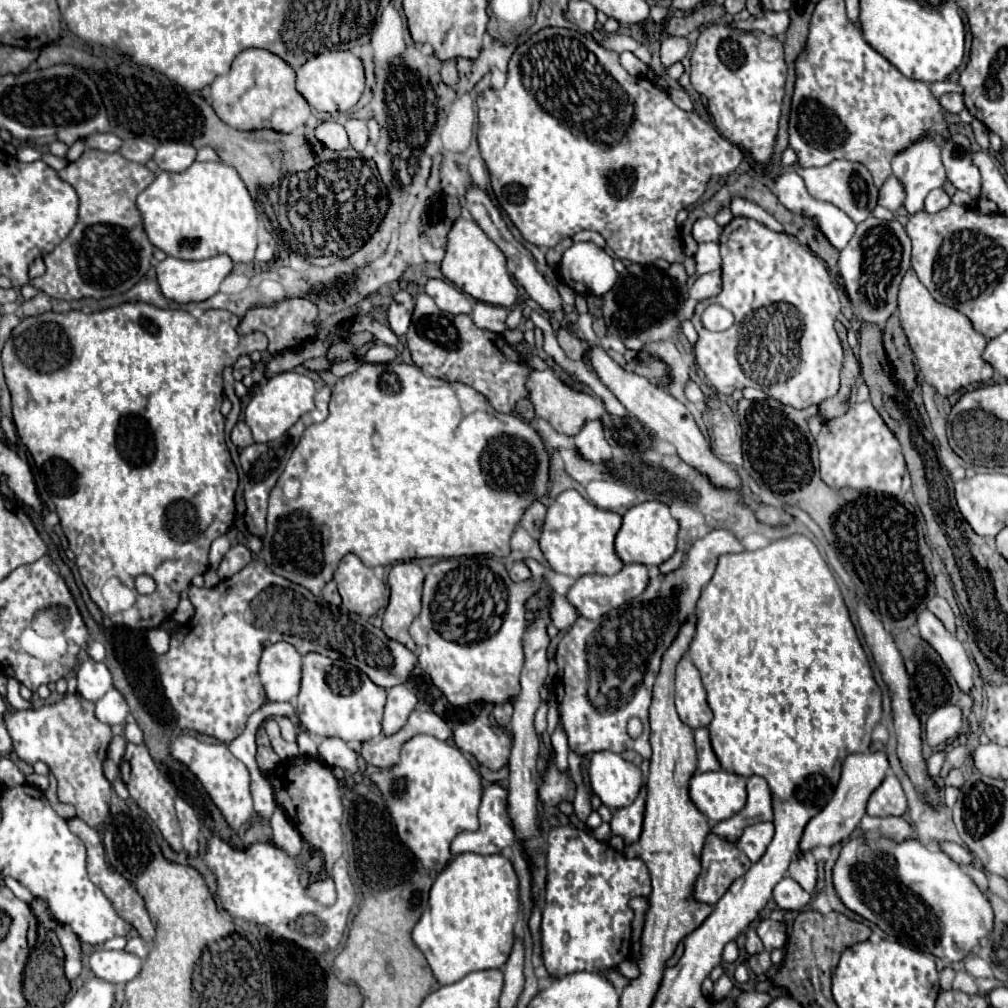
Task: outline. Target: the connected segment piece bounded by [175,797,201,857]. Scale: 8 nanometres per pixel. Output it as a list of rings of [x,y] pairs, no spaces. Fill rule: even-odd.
[[[181,797],[175,799],[175,809],[177,809],[177,817],[179,817],[179,823],[181,823],[181,829],[183,829],[183,847],[189,855],[197,857],[199,855],[199,829],[201,829],[201,823],[193,811],[193,807],[189,803],[185,803]]]

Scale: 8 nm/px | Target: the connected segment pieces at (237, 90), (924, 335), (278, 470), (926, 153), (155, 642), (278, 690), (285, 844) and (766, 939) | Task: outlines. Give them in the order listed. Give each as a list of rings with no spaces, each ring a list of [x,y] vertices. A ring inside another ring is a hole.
[[[245,49],[235,57],[231,71],[211,83],[211,105],[221,121],[241,131],[273,129],[293,133],[311,115],[309,103],[295,89],[295,71],[265,49]]]
[[[913,269],[905,273],[899,287],[899,321],[925,381],[933,385],[939,395],[949,397],[961,387],[989,381],[993,377],[993,367],[981,357],[987,339],[973,329],[971,321],[963,313],[937,303],[915,277]]]
[[[325,385],[321,391],[317,391],[315,395],[315,409],[305,413],[287,433],[285,433],[285,439],[277,439],[277,441],[269,441],[269,443],[253,443],[251,447],[243,449],[241,455],[239,455],[239,461],[241,461],[241,467],[245,471],[245,501],[247,501],[247,511],[245,511],[245,523],[249,527],[249,531],[257,537],[263,537],[265,535],[265,517],[267,517],[267,499],[269,499],[269,493],[273,489],[273,485],[277,483],[279,475],[283,473],[285,469],[285,463],[289,461],[295,445],[299,443],[299,437],[301,433],[305,431],[305,427],[313,425],[313,423],[321,423],[327,419],[329,411],[327,411],[327,405],[329,405],[329,397],[331,397],[331,389]]]
[[[929,133],[925,139],[917,141],[909,149],[895,155],[895,159],[893,159],[893,175],[899,177],[899,181],[903,181],[903,187],[905,187],[905,203],[903,203],[903,207],[911,215],[923,211],[923,201],[925,201],[927,193],[931,189],[935,189],[935,187],[943,187],[945,181],[947,181],[947,175],[945,175],[945,169],[943,169],[943,163],[941,163],[941,151],[939,151],[941,143],[943,143],[941,135]]]
[[[151,629],[151,631],[147,633],[147,639],[149,639],[151,649],[153,649],[157,655],[167,653],[167,649],[169,649],[169,639],[171,639],[167,631],[163,631],[163,629]]]
[[[285,641],[263,649],[259,677],[269,701],[293,701],[301,683],[301,655]]]
[[[277,807],[271,817],[271,829],[273,829],[273,843],[279,849],[283,849],[289,857],[299,857],[299,853],[303,849],[301,835],[297,833],[295,825],[287,819],[287,815],[281,807]]]
[[[763,919],[757,927],[757,935],[761,937],[765,951],[773,951],[773,949],[781,949],[785,945],[785,923],[777,923],[771,919]]]

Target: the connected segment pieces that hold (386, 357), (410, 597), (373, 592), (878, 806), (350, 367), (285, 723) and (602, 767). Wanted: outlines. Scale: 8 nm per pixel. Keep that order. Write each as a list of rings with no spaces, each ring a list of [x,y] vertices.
[[[375,345],[367,351],[367,357],[365,357],[367,363],[391,363],[395,359],[397,359],[397,351],[395,347],[389,347],[389,345]]]
[[[403,561],[393,565],[389,571],[389,605],[383,615],[383,633],[403,643],[407,649],[415,651],[415,643],[409,635],[409,625],[421,611],[421,587],[423,571],[413,561]]]
[[[353,553],[345,555],[335,571],[335,583],[343,597],[343,607],[357,615],[371,617],[387,605],[387,587]]]
[[[887,775],[883,783],[871,793],[867,803],[867,815],[887,817],[887,815],[903,815],[907,811],[907,799],[901,789],[901,783],[895,775]]]
[[[351,358],[340,363],[332,364],[331,371],[337,377],[343,377],[361,366],[361,361],[357,358]]]
[[[279,717],[277,723],[279,723],[279,729],[281,729],[281,737],[283,737],[285,741],[295,741],[295,737],[297,737],[295,725],[293,725],[287,717]]]
[[[599,751],[589,765],[591,787],[609,809],[631,805],[643,787],[643,773],[631,761],[611,751]]]

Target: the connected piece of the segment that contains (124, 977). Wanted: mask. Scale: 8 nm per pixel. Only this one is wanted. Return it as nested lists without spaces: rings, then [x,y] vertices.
[[[97,949],[91,955],[91,969],[97,977],[117,983],[117,985],[125,985],[127,981],[131,981],[133,977],[139,975],[141,971],[141,959],[133,953],[127,953],[125,949],[119,951],[105,951],[105,949]]]

